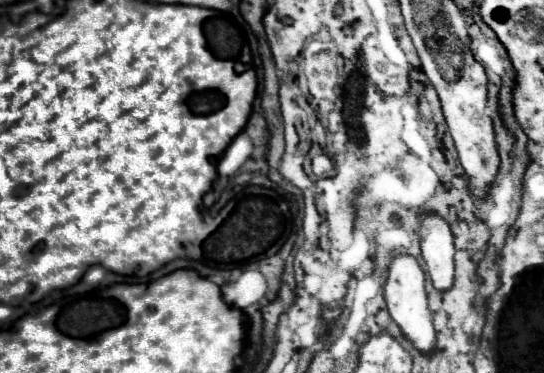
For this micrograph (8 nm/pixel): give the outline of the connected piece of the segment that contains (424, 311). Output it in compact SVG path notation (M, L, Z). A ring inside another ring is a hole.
M399 254L391 260L389 266L389 278L385 284L385 300L391 318L403 332L403 336L413 344L415 350L423 354L431 354L435 350L435 328L433 328L433 318L431 310L427 306L427 294L425 294L425 274L419 268L417 260L407 254Z

